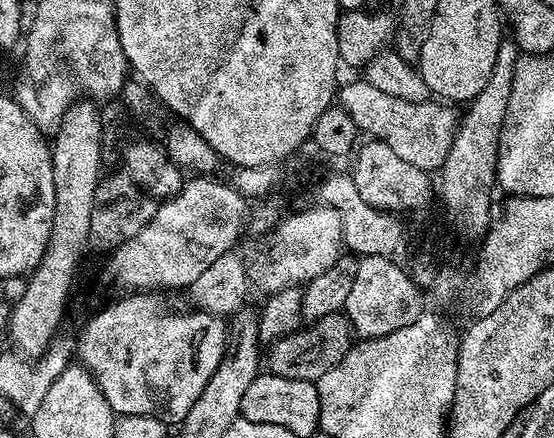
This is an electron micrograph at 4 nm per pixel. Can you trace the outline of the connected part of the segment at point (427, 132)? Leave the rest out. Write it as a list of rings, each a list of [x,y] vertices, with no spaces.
[[[361,81],[348,83],[345,87],[343,84],[339,88],[338,105],[346,109],[346,113],[350,113],[350,121],[354,121],[357,132],[364,134],[365,131],[368,134],[365,136],[390,145],[391,151],[402,157],[402,161],[429,173],[439,172],[456,136],[457,108],[444,101],[402,101],[402,97],[394,97],[389,91],[378,89],[373,83]]]

